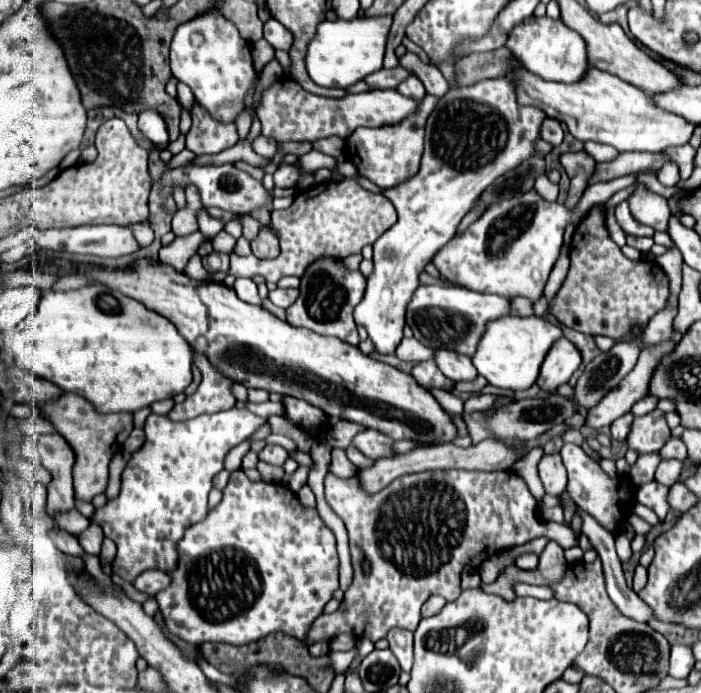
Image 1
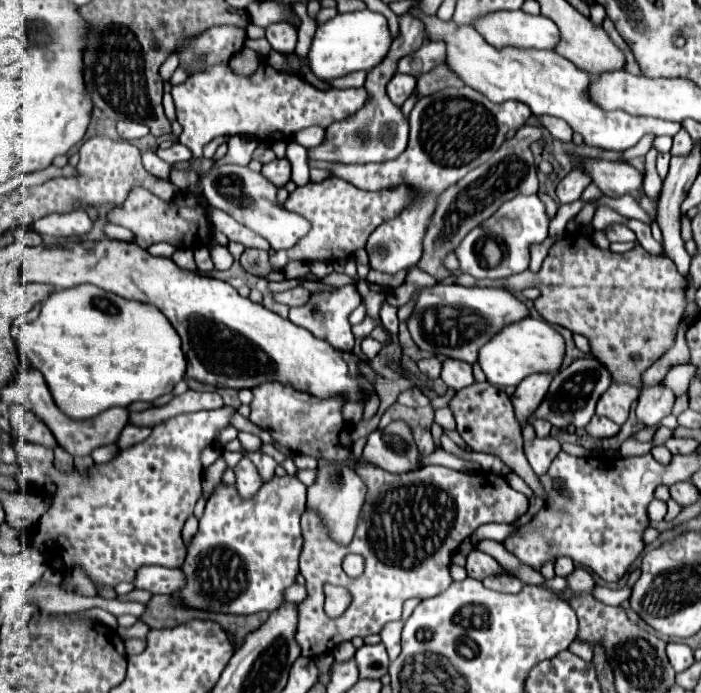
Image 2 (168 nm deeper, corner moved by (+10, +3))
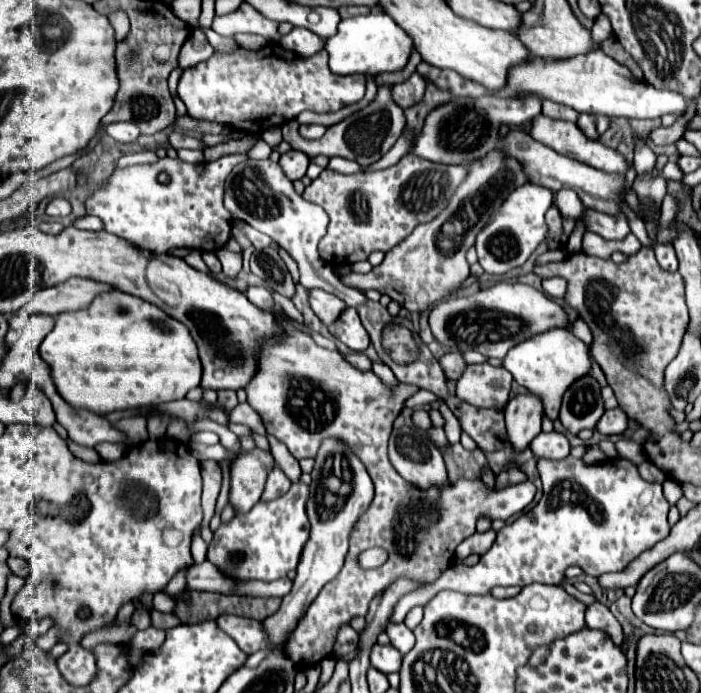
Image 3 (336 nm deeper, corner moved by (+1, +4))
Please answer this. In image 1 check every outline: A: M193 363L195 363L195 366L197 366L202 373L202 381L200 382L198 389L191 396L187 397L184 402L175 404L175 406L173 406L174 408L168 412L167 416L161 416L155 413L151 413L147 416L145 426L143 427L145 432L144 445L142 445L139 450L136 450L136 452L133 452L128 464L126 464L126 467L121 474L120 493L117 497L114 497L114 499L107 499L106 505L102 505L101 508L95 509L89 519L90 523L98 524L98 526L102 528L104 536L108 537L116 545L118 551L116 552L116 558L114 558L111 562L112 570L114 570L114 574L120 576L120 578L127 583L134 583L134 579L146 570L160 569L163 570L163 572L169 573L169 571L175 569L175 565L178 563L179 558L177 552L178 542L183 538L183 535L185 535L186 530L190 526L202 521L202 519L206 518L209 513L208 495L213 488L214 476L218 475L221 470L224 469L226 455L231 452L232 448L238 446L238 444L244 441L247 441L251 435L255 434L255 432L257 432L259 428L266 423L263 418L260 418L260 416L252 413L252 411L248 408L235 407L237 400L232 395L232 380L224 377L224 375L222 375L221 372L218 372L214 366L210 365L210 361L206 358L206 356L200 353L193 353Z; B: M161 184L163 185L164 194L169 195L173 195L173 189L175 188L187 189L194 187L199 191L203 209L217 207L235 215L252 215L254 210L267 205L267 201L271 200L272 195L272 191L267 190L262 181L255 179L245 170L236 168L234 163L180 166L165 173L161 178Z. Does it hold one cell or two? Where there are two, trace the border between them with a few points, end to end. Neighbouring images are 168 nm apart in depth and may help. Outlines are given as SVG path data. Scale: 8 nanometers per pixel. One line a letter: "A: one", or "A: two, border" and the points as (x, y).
A: two, border (234, 407), (212, 413), (201, 413), (184, 420), (173, 420), (167, 416)
B: one

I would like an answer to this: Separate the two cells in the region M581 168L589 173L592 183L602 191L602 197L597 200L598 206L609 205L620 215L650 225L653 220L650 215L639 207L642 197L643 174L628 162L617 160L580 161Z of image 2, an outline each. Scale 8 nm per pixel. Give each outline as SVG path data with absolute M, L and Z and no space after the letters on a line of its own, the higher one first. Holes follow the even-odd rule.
M590 158L580 161L579 164L591 175L592 183L602 191L604 196L623 198L623 195L628 195L635 204L640 203L643 174L628 162Z
M623 195L623 198L608 198L606 196L602 196L597 200L597 204L598 206L612 206L615 211L619 211L620 215L641 221L646 225L650 225L653 222L653 220L650 219L650 215L648 215L642 207L639 207L638 204L635 204L633 199L629 198L628 195Z

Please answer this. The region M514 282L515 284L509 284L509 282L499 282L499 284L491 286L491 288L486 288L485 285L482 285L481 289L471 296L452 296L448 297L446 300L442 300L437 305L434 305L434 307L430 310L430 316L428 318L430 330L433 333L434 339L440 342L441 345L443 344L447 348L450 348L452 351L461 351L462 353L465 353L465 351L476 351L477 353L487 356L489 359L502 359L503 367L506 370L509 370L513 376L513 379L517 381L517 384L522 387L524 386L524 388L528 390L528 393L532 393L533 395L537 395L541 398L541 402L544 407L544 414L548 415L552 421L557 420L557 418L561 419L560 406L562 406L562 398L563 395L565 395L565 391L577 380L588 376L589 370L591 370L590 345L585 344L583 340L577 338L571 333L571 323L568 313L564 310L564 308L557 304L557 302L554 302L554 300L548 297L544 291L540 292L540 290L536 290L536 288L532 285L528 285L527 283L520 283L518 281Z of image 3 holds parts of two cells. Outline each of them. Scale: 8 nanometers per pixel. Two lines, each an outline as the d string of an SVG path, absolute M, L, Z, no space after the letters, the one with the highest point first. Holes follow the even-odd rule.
M514 281L515 284L509 282L499 282L491 288L486 288L485 285L471 296L452 296L446 300L442 300L430 310L428 323L430 330L433 333L434 339L450 348L452 351L476 351L490 358L505 358L513 347L536 337L536 334L541 334L554 329L571 328L571 323L568 313L557 302L554 302L544 291L536 290L532 285Z
M554 329L513 347L502 358L503 367L509 370L517 384L528 390L528 393L541 398L544 414L550 420L561 419L560 406L565 391L574 382L589 375L591 370L590 345L577 338L568 329Z

